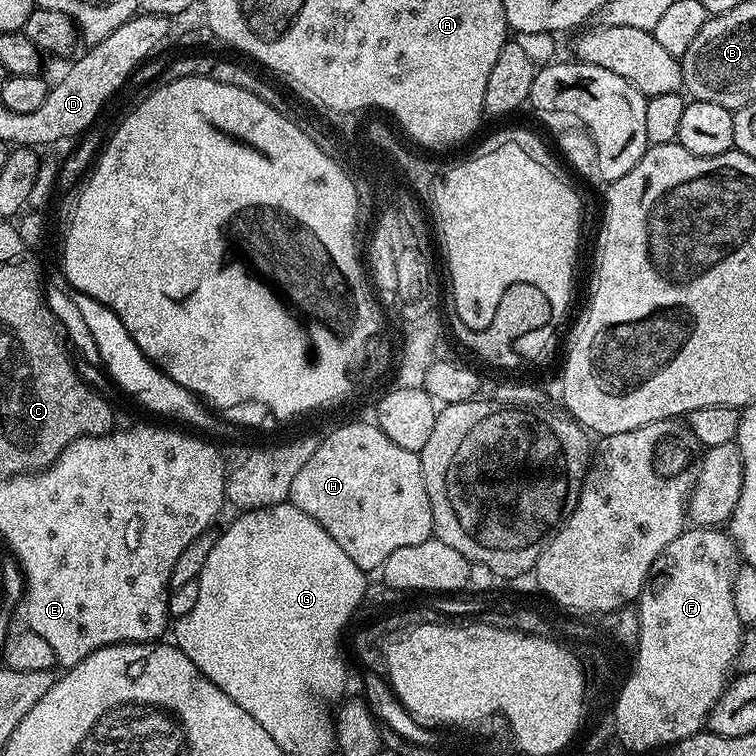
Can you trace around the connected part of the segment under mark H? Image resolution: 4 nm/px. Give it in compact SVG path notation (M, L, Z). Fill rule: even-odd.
M375 423L343 424L337 434L320 448L295 484L295 499L291 502L302 510L350 558L365 570L383 569L386 558L402 546L418 546L418 542L433 539L430 498L420 469L420 457L402 450L398 442L390 442Z

